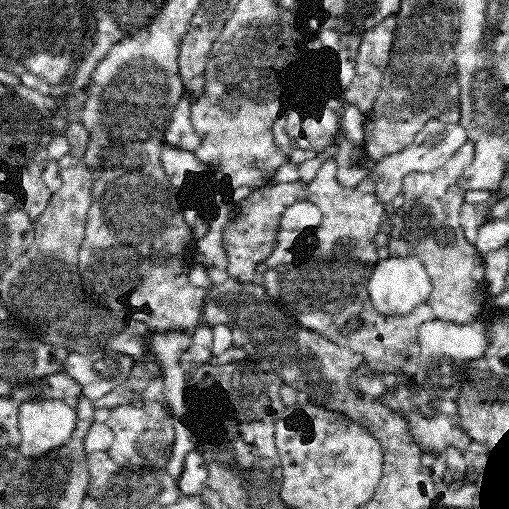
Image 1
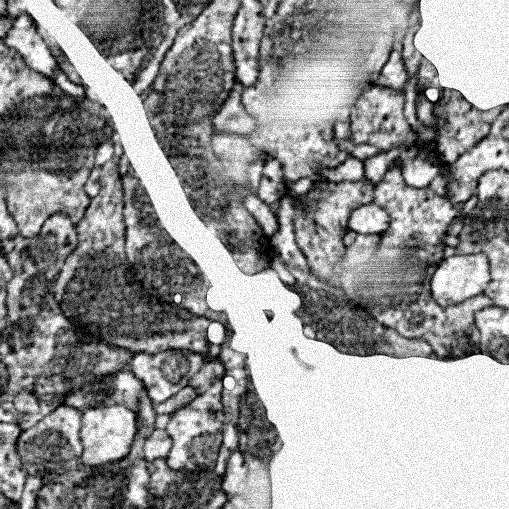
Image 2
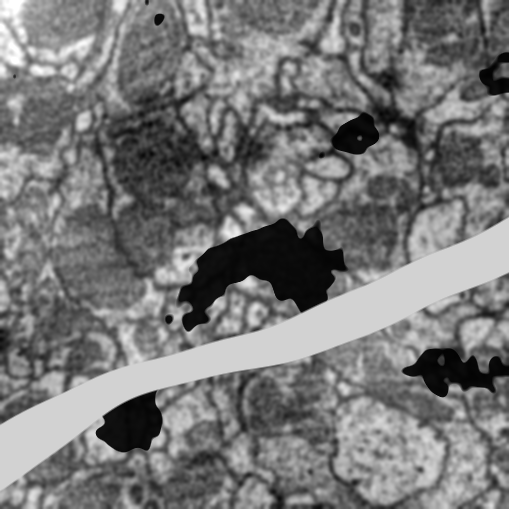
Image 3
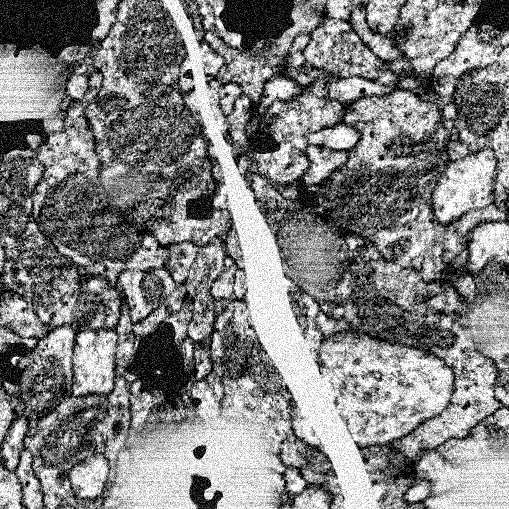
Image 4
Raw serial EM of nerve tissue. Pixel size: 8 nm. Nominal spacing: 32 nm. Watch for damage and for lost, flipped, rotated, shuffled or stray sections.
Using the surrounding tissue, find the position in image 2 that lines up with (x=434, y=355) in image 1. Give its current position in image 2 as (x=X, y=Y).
(x=495, y=337)

